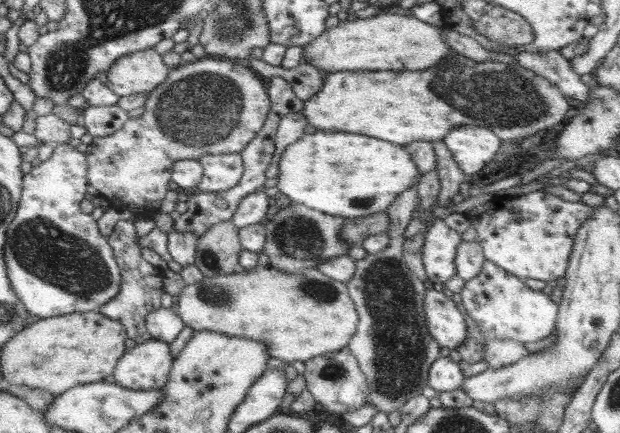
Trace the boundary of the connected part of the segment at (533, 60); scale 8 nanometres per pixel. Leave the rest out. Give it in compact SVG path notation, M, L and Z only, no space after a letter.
M558 50L540 52L521 51L516 53L515 62L518 66L534 70L544 76L573 103L587 103L590 85L582 82L578 72L572 70L570 60L562 56Z

